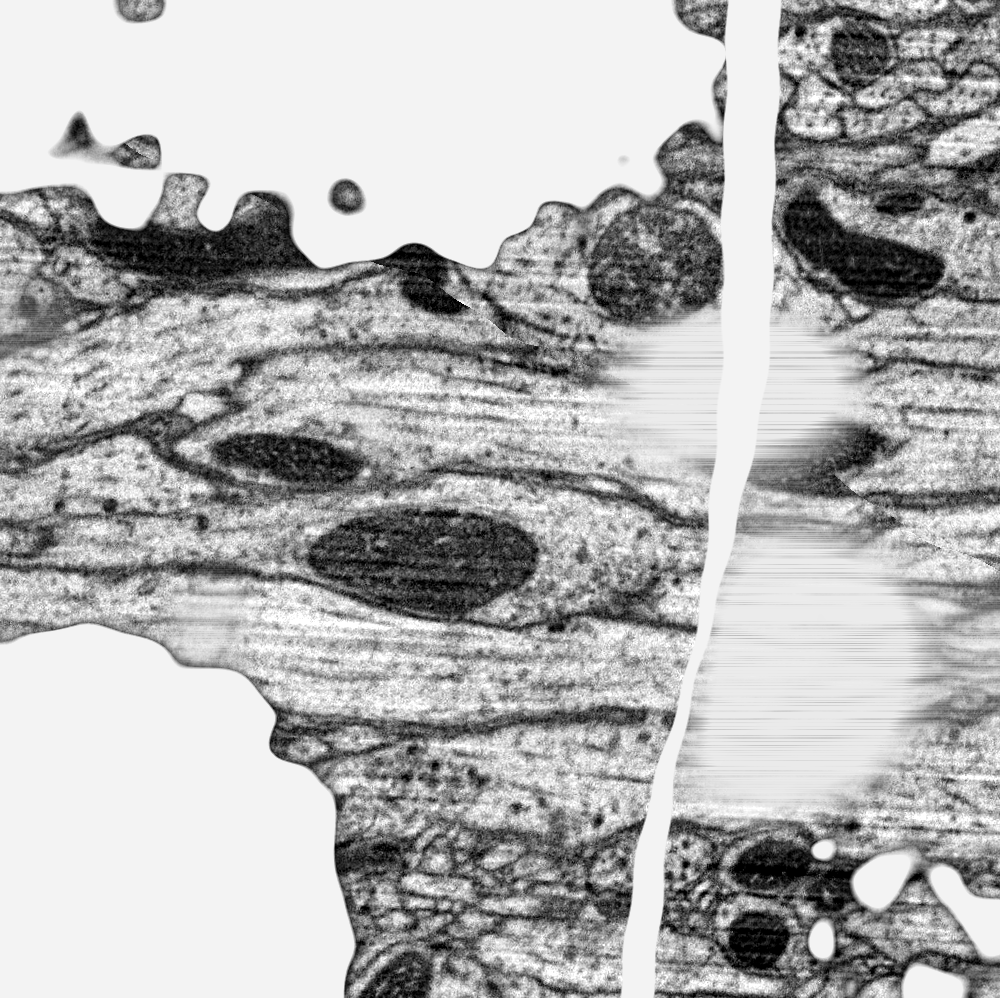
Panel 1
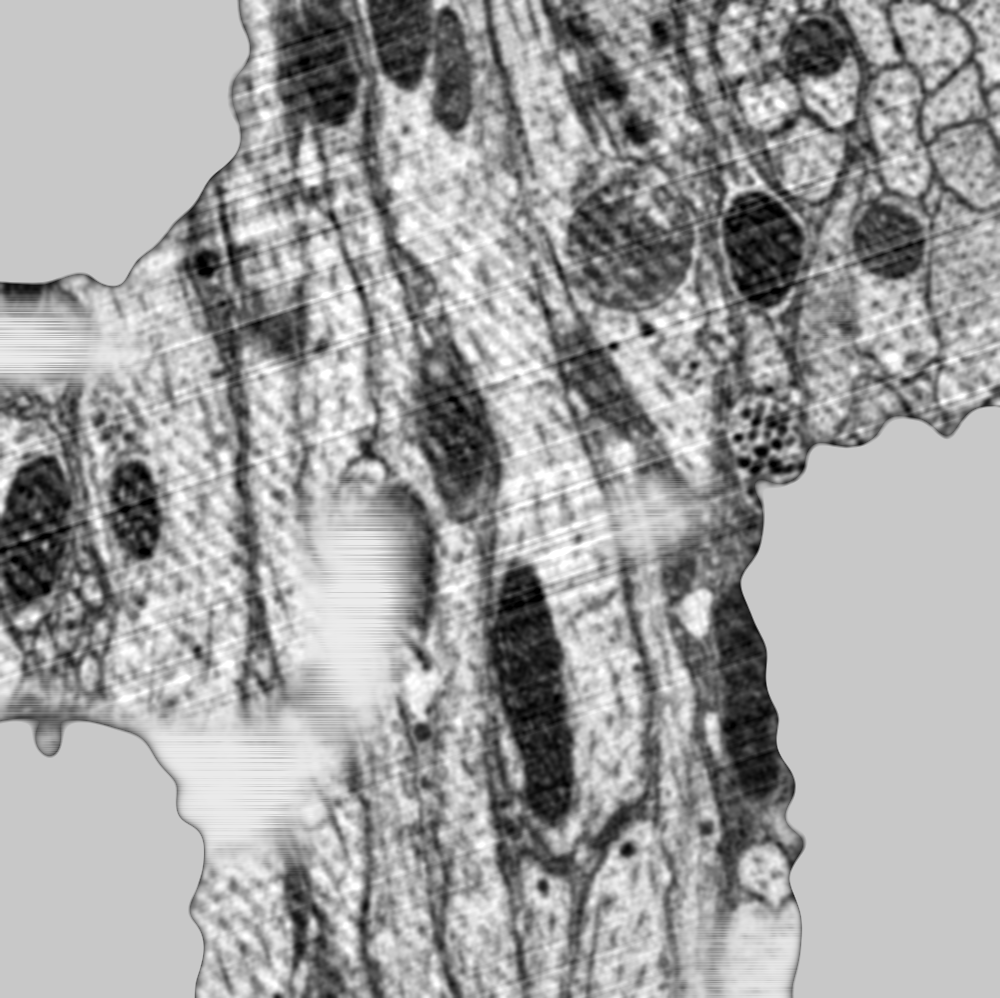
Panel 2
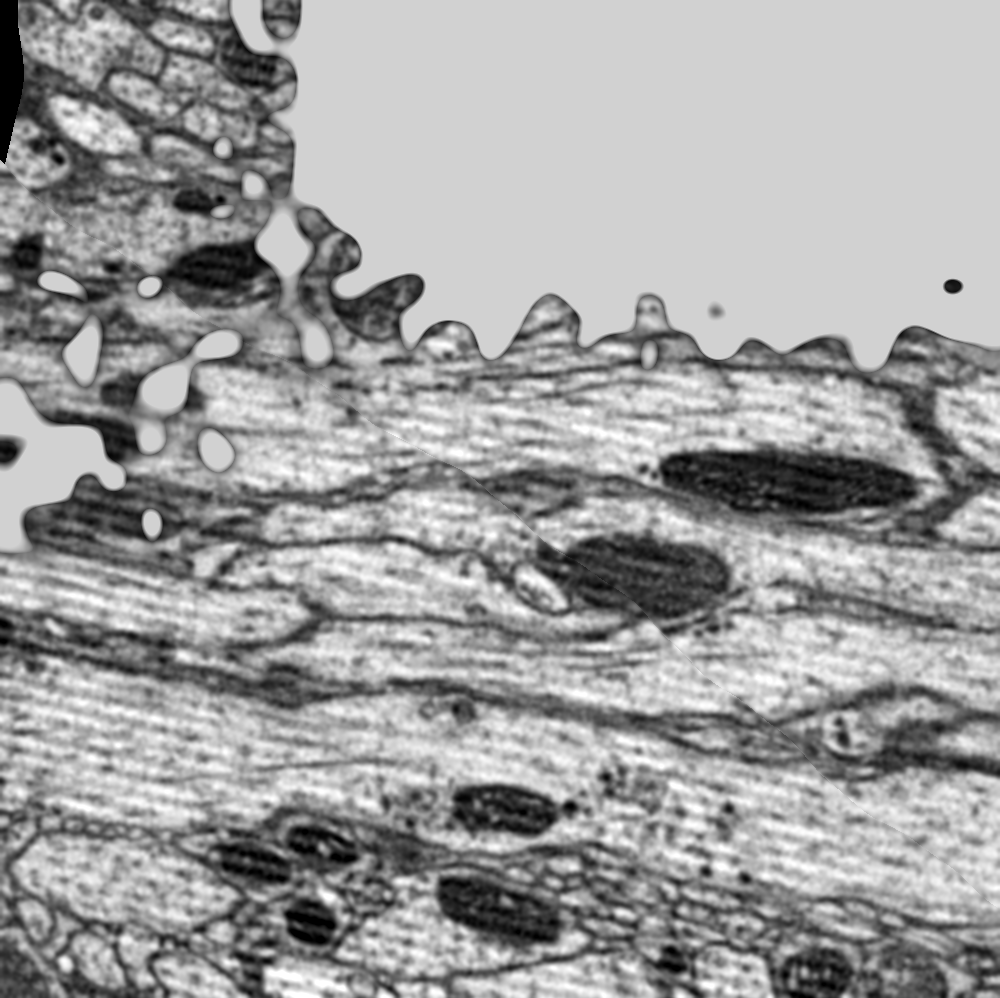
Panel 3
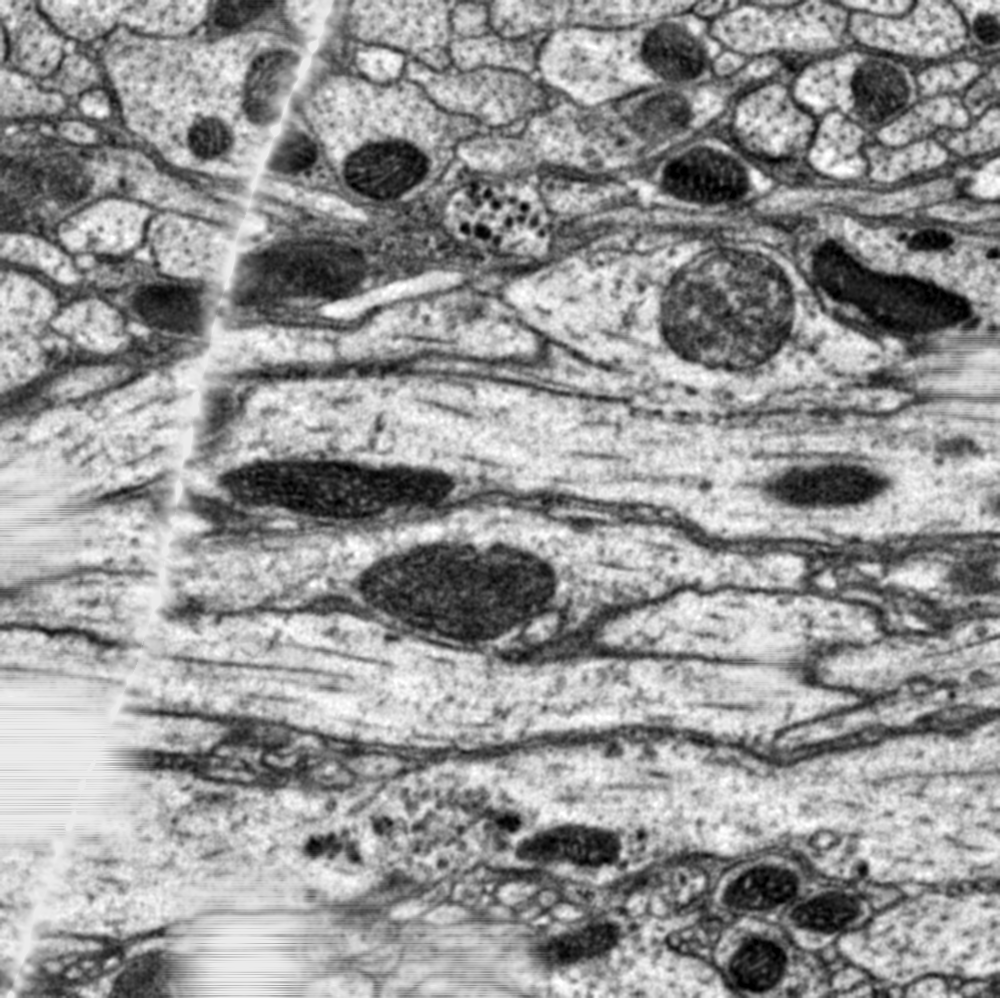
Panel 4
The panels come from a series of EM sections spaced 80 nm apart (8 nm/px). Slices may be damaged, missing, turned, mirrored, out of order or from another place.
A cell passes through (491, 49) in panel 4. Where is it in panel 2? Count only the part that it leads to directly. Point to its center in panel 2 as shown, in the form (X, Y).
(918, 394)

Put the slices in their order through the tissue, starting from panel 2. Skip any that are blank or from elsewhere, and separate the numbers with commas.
2, 3, 4, 1

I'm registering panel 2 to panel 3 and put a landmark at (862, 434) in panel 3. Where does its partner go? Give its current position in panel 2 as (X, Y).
(596, 737)

